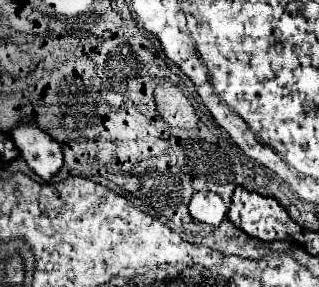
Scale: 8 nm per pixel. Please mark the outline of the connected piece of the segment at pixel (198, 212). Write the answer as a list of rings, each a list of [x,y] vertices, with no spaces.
[[[197,191],[191,197],[189,213],[193,219],[201,223],[219,227],[219,223],[223,223],[223,219],[227,217],[227,207],[219,195],[211,191]]]

